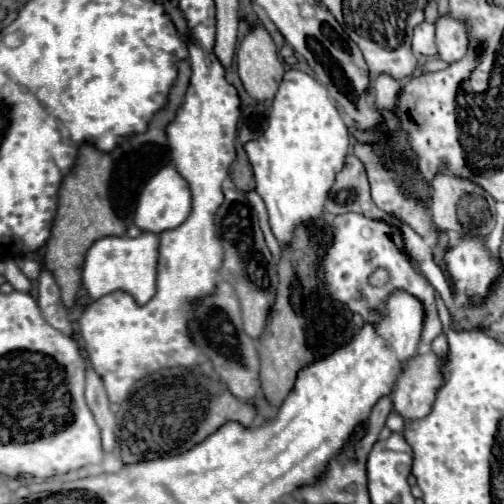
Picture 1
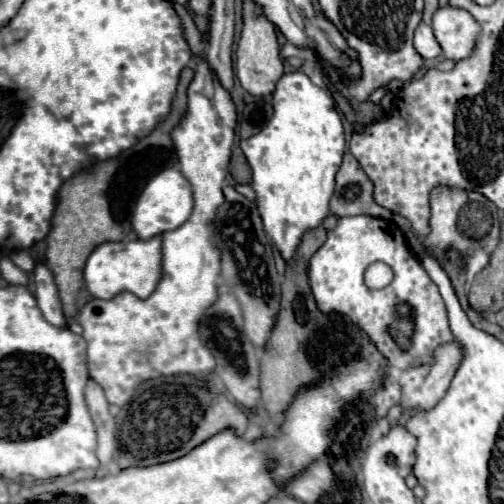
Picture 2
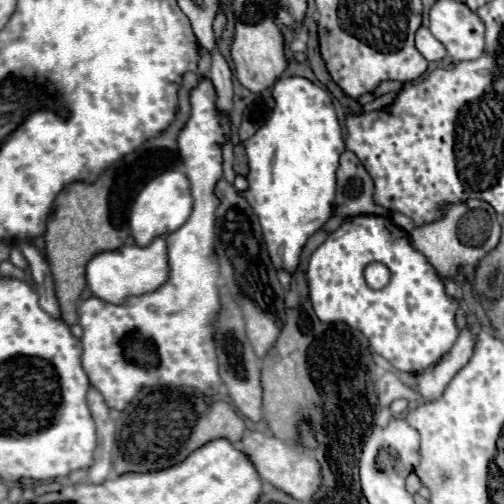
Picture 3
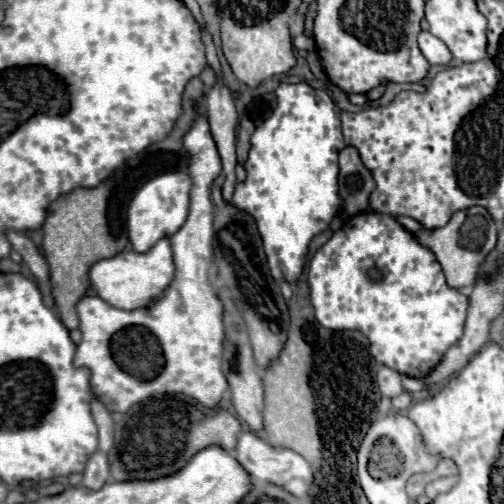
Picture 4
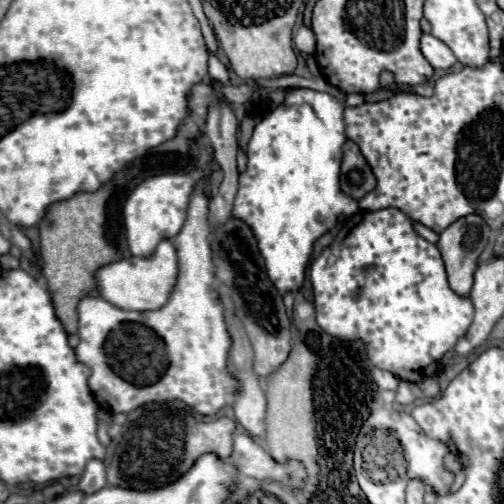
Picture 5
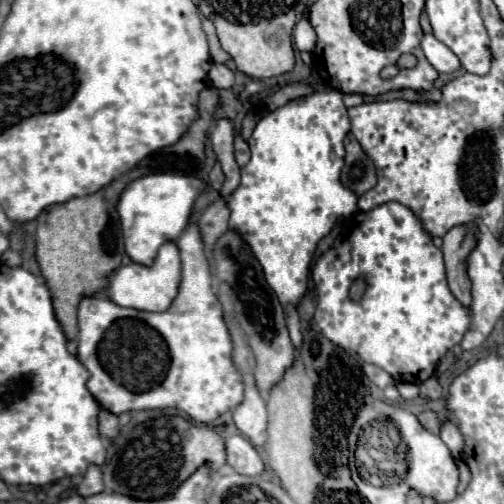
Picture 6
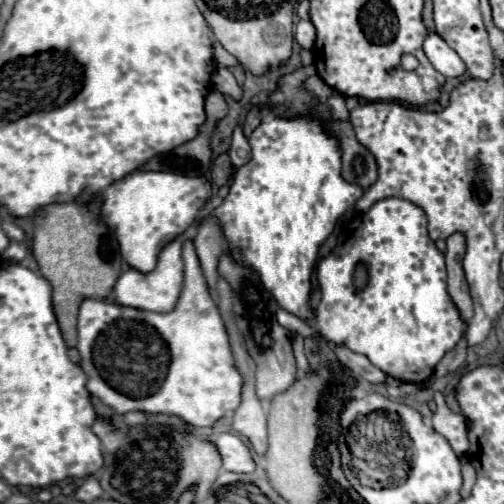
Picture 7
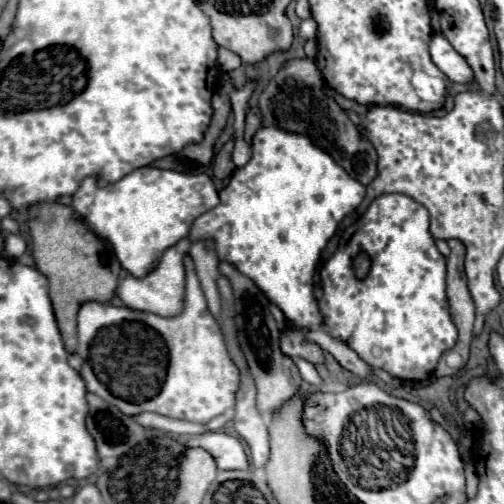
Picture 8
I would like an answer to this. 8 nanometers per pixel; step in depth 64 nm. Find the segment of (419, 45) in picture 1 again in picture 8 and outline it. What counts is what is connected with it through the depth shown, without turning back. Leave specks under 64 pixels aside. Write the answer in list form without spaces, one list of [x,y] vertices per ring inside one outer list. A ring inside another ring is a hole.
[[[436,34],[430,40],[430,56],[434,64],[456,84],[470,84],[474,82],[474,72],[470,64],[452,48],[452,44],[442,36]]]

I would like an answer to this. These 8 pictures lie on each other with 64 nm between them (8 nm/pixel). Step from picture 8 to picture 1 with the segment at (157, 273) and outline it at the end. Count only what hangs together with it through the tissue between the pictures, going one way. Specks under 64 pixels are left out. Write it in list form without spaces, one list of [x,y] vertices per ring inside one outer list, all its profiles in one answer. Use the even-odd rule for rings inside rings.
[[[140,234],[138,238],[118,238],[108,236],[92,244],[86,254],[84,270],[82,270],[82,286],[88,294],[98,300],[116,290],[124,290],[134,296],[138,304],[146,304],[156,294],[156,266],[158,266],[158,236],[156,234]]]

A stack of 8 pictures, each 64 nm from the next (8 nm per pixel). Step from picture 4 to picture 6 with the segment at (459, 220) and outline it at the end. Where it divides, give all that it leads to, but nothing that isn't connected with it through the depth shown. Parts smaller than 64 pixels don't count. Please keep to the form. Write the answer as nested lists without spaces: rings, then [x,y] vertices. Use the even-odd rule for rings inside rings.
[[[472,224],[452,228],[444,236],[444,244],[442,244],[450,292],[466,308],[470,308],[470,304],[472,304],[470,280],[466,274],[466,258],[468,258],[470,250],[474,248],[474,244],[476,244],[476,238],[474,238],[474,226]]]

